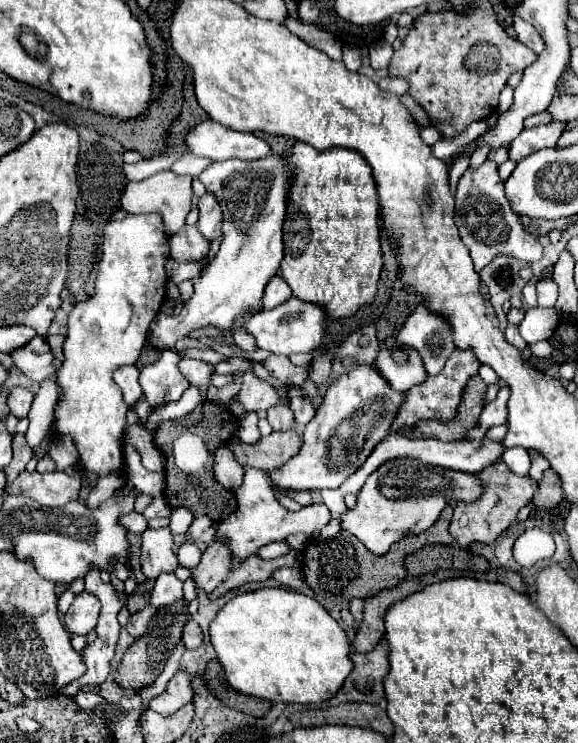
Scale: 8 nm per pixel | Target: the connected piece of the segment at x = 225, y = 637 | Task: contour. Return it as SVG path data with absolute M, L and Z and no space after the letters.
M272 587L234 597L220 609L216 619L212 621L210 637L228 683L244 695L260 697L272 703L310 705L328 701L340 691L348 673L352 671L350 641L346 637L346 631L330 617L330 613L320 603L292 589Z

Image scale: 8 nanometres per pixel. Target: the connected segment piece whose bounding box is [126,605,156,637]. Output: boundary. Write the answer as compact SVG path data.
M146 605L142 611L134 613L134 615L130 617L130 623L126 625L128 633L134 635L134 637L142 637L142 635L146 633L146 629L148 629L150 619L152 619L154 615L156 615L156 607L154 607L154 605Z

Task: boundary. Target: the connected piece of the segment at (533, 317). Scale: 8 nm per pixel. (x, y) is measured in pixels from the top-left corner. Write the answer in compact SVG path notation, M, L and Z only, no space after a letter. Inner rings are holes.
M542 307L528 309L520 323L520 333L526 339L526 343L548 339L548 309Z

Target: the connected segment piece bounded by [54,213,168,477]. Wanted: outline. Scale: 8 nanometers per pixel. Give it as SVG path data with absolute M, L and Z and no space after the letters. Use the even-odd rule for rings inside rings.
M128 215L126 219L108 223L104 229L96 293L88 301L76 303L70 313L68 337L64 341L66 359L58 371L62 395L54 411L54 429L72 435L80 453L80 465L98 477L122 471L128 405L122 399L120 387L112 381L112 373L120 365L136 363L140 357L148 327L166 301L166 261L168 237L160 215Z

